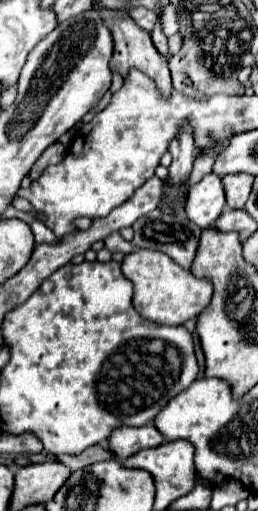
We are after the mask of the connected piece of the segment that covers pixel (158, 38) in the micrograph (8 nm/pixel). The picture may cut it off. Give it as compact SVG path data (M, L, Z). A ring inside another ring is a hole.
M157 22L157 26L155 26L155 30L153 30L151 38L153 38L155 48L157 48L163 56L169 56L169 54L167 54L167 38L163 36L163 32L161 32L161 24L159 24L159 22Z

